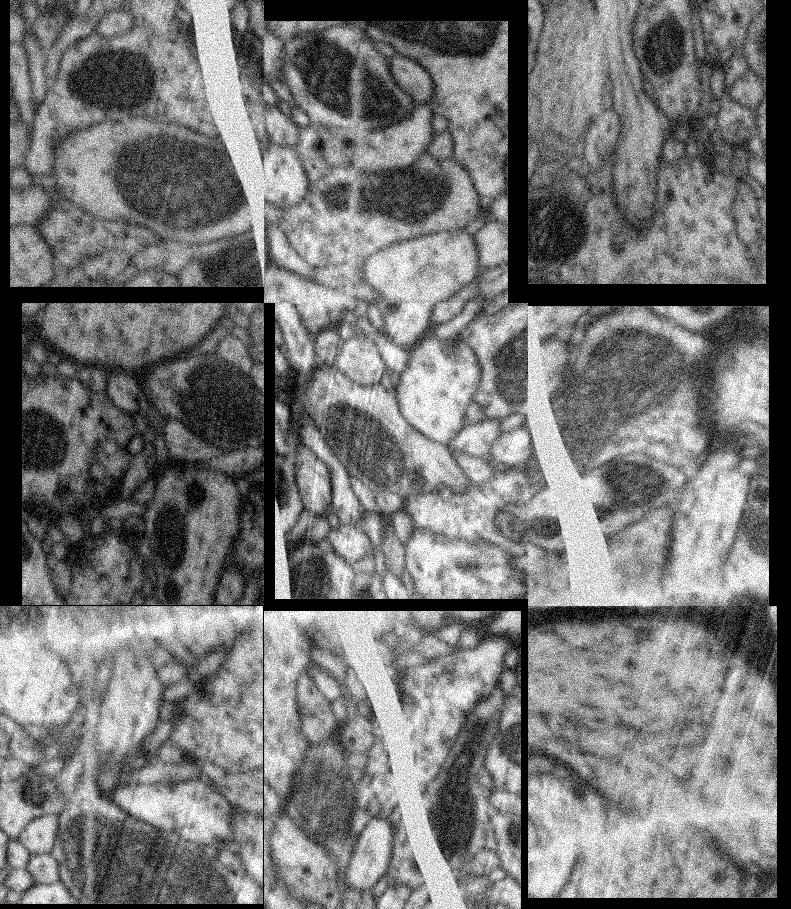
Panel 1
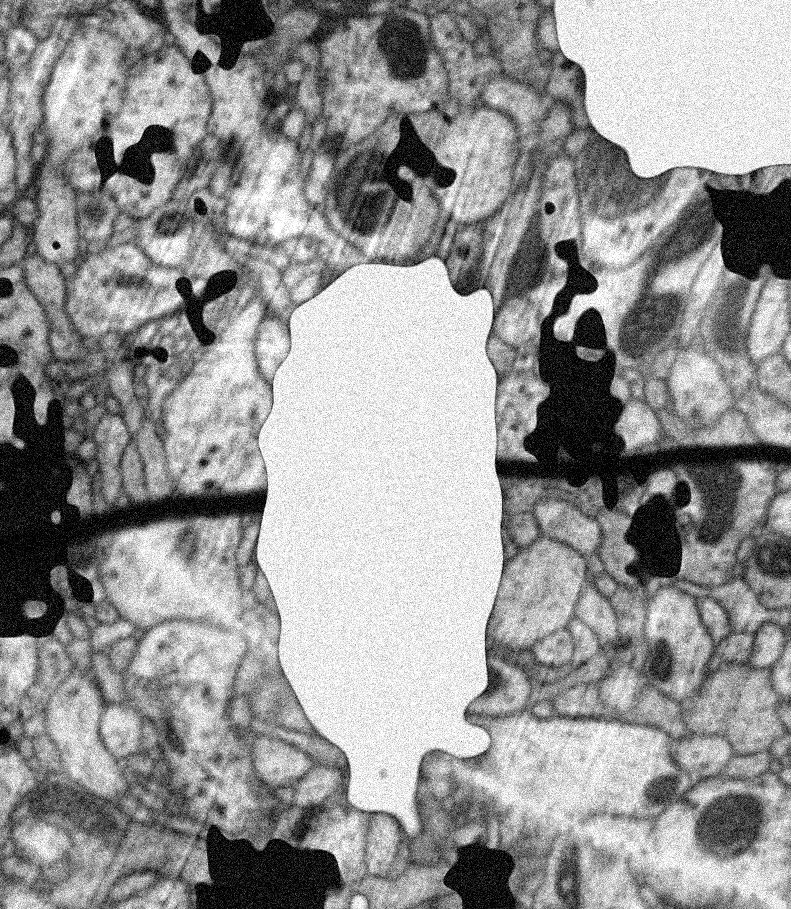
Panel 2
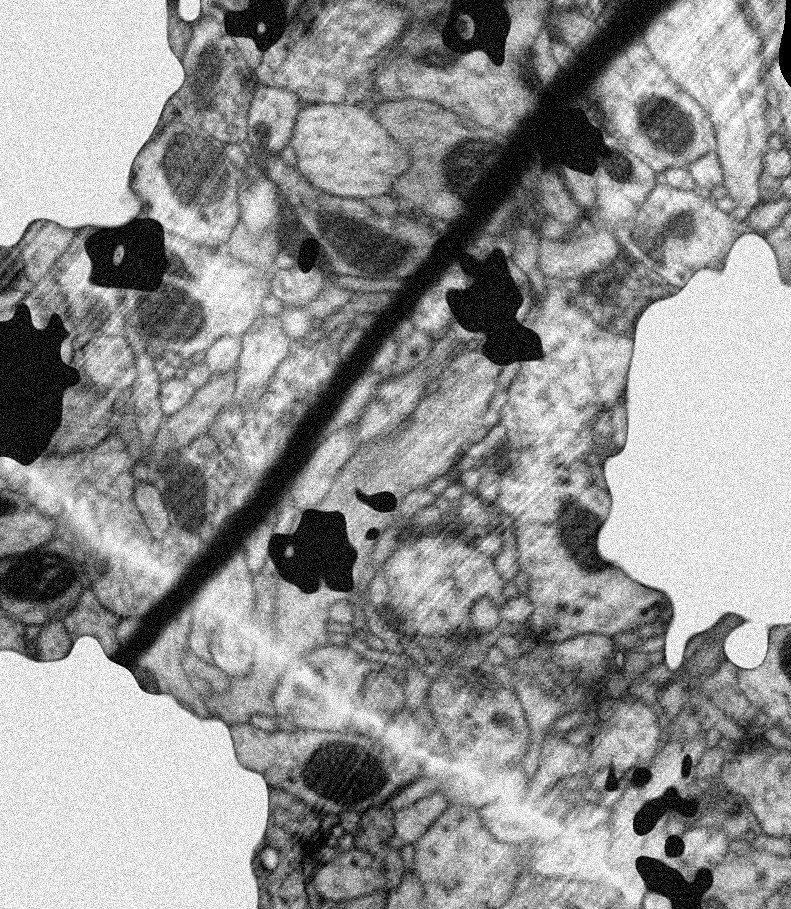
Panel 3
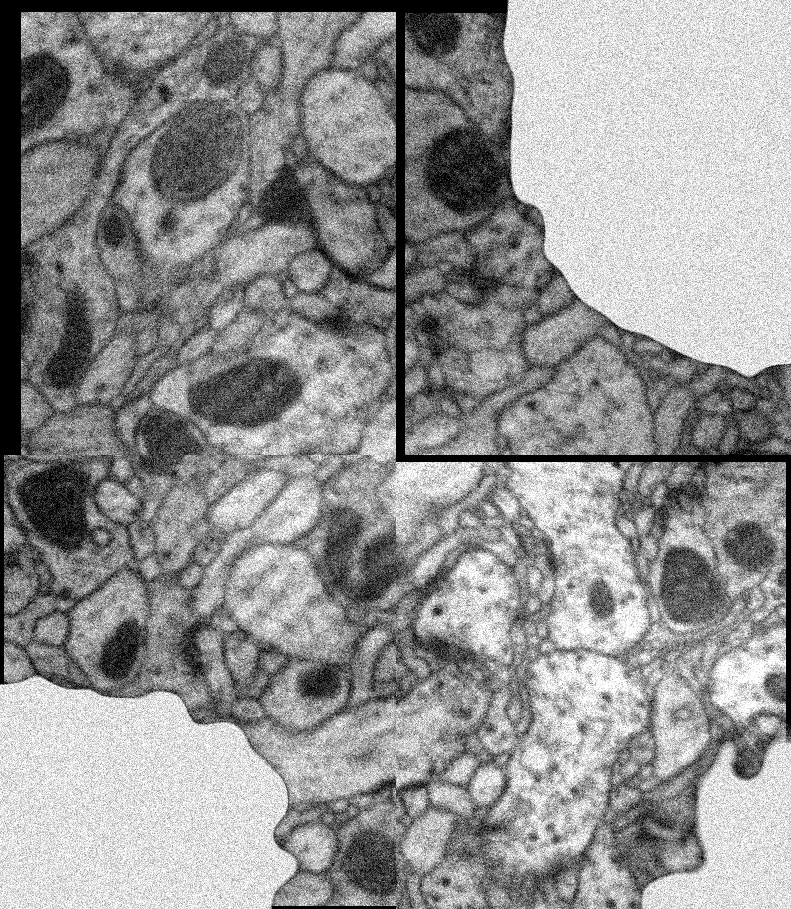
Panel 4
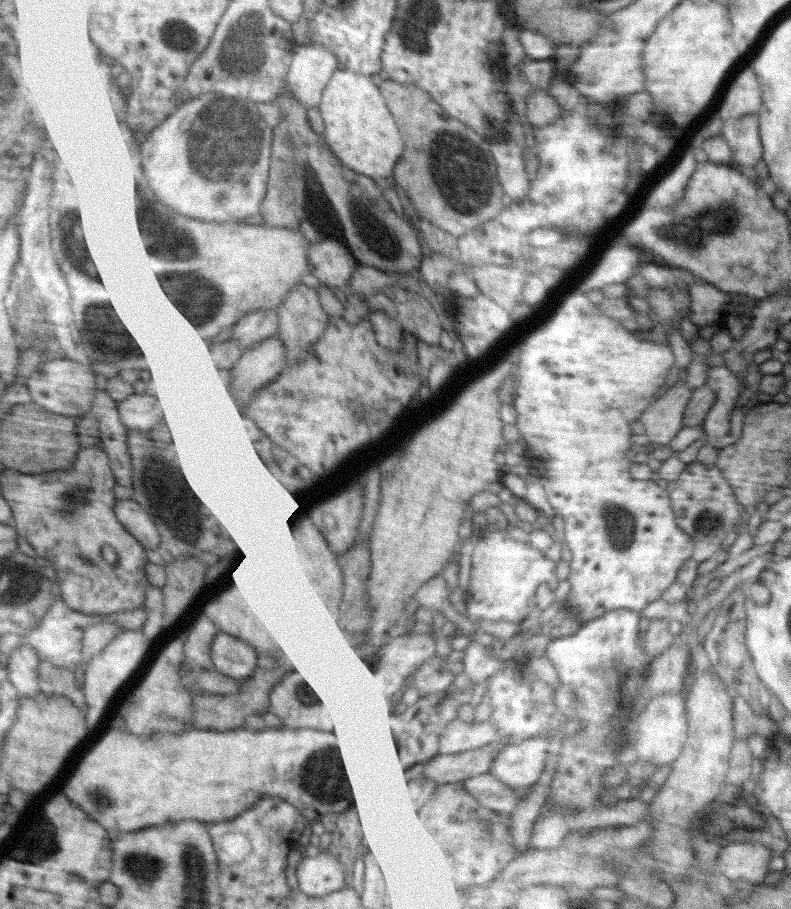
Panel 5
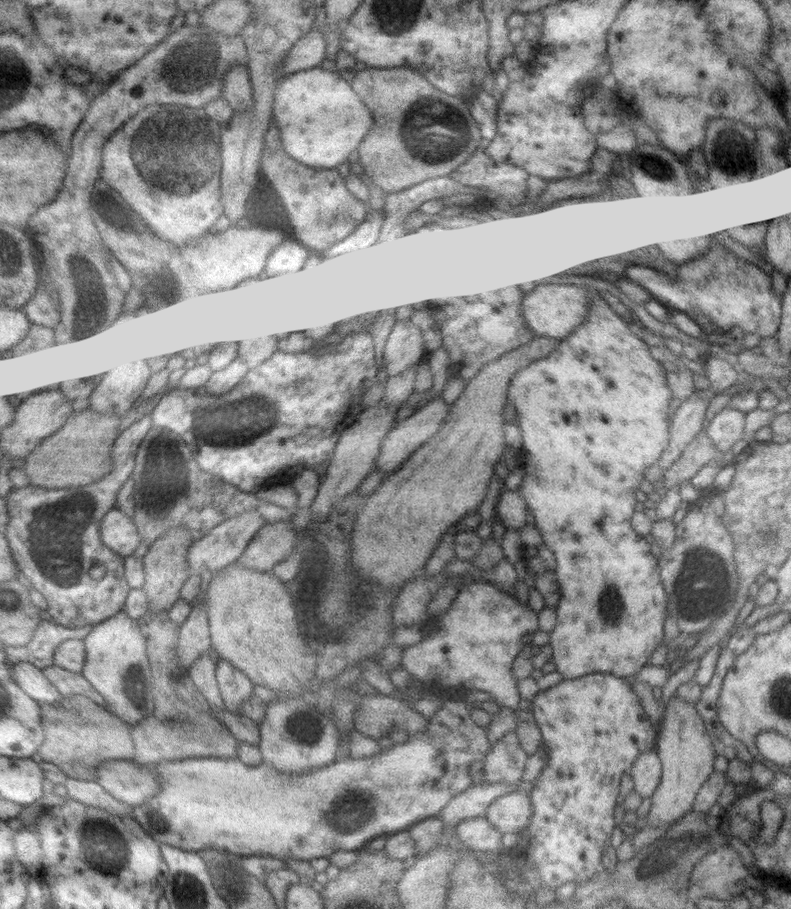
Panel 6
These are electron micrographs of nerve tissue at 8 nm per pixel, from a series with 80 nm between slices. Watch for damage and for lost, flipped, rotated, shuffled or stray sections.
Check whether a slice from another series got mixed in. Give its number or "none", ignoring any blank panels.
1

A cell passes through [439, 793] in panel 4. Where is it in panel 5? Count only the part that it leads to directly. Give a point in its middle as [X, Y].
[482, 788]

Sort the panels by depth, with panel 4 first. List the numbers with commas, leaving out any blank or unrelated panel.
4, 6, 2, 5, 3

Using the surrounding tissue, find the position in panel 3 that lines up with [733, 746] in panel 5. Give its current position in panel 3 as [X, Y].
[710, 744]

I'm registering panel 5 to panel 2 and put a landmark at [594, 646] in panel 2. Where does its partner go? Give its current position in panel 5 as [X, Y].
[184, 648]

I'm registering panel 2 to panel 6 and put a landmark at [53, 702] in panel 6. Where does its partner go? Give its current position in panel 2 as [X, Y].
[752, 672]

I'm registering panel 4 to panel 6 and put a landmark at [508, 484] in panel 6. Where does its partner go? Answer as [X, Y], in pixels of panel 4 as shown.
[498, 483]

